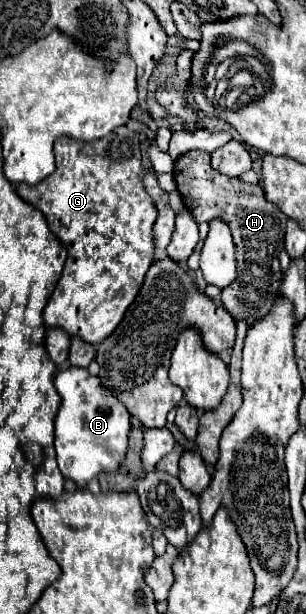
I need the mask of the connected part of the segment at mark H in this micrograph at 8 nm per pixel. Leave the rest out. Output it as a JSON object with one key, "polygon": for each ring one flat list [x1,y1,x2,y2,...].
{"polygon":[[189,151,181,155,175,161,177,191,197,223,219,217,229,225,237,253,237,279,221,291,221,303,235,321,245,321,251,327,271,311,279,297,279,287,283,283,279,251,285,247,287,217,265,199,261,185,249,185,241,179,221,175,211,167,209,159,211,155,205,151]]}

